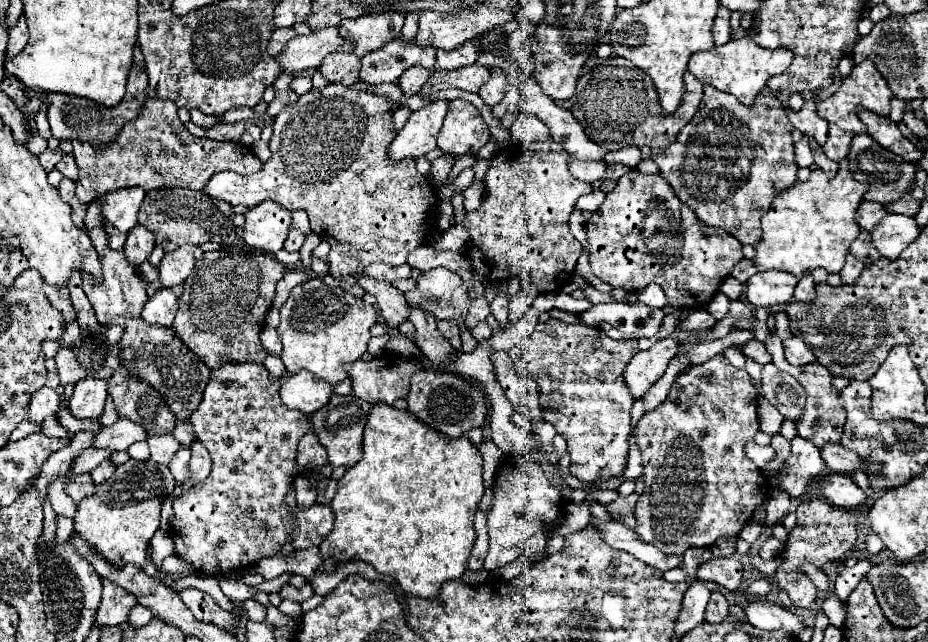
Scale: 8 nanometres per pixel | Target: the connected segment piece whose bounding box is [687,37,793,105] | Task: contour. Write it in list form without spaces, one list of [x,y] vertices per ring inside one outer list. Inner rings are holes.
[[[741,37],[741,39],[731,39],[727,45],[713,47],[711,51],[695,53],[687,69],[695,77],[699,77],[705,85],[713,85],[719,91],[735,95],[743,105],[753,105],[755,97],[765,87],[767,79],[787,71],[791,61],[793,53],[789,53],[787,49],[763,49],[757,47],[757,43],[751,37]]]

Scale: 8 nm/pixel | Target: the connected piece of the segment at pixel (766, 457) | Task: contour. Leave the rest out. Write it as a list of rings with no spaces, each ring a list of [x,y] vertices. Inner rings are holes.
[[[751,443],[749,447],[745,447],[745,455],[759,467],[759,469],[765,469],[773,459],[775,459],[775,451],[773,447],[759,447],[757,443]]]

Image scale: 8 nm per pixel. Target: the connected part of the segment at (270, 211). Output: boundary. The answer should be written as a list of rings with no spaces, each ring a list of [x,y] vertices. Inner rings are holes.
[[[265,201],[245,213],[245,243],[253,249],[277,253],[289,233],[291,213],[275,201]]]

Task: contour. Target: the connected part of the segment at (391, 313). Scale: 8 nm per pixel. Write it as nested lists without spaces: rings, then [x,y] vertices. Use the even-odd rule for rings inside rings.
[[[357,273],[353,277],[357,279],[357,285],[361,285],[367,293],[375,295],[375,299],[379,303],[379,313],[389,327],[397,327],[401,321],[407,319],[409,309],[407,309],[403,291],[393,287],[389,281],[379,281],[379,279],[373,279],[363,273]]]

